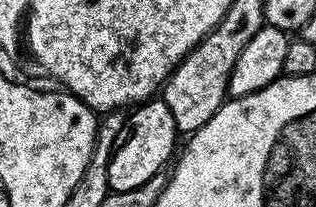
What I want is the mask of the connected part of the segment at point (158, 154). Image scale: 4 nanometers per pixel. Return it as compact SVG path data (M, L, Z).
M161 97L135 106L129 112L124 126L118 131L118 139L114 143L114 152L108 161L108 185L112 191L136 189L148 181L148 177L159 174L166 162L171 162L175 154L174 142L180 138L176 121L172 121L172 113Z

